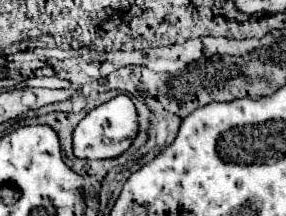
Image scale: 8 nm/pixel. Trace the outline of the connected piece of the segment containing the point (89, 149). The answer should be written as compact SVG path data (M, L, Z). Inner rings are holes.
M117 95L117 97L91 109L73 131L73 153L81 159L111 159L121 153L125 153L137 135L137 111L129 97ZM107 147L113 151L109 153Z

